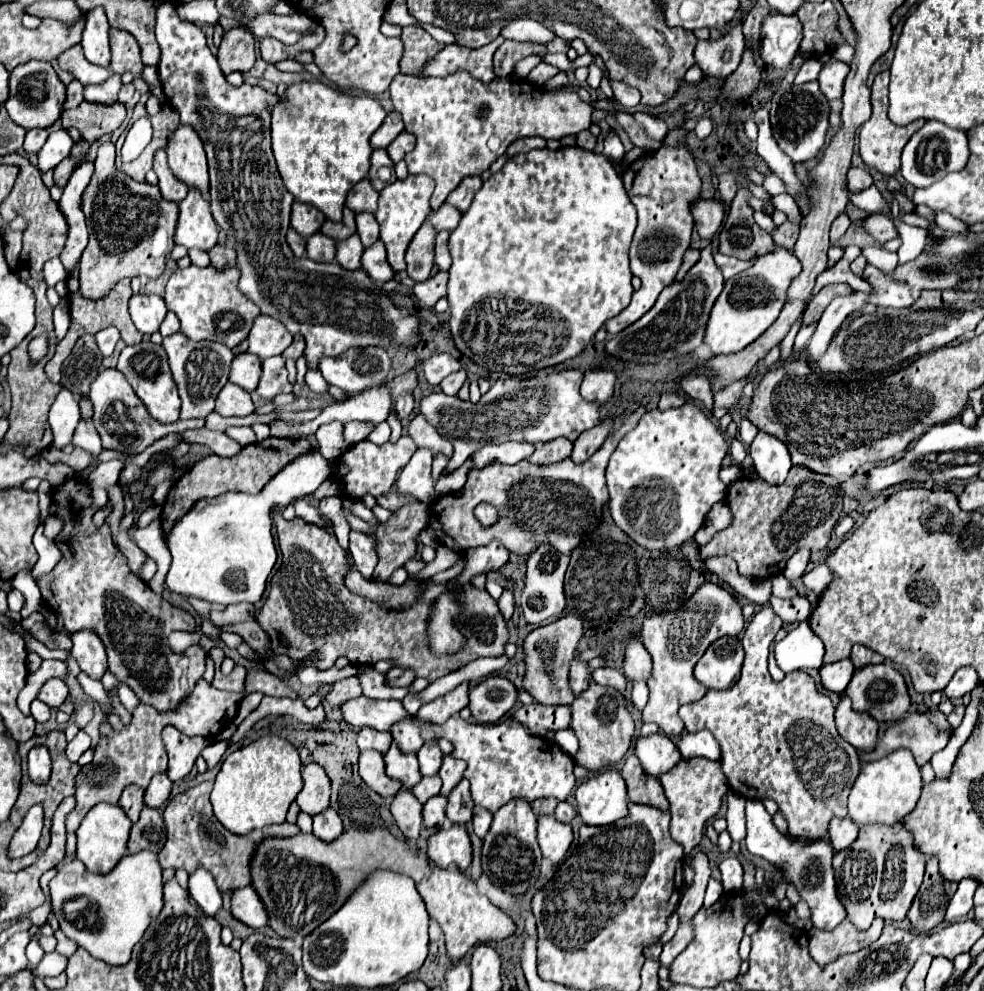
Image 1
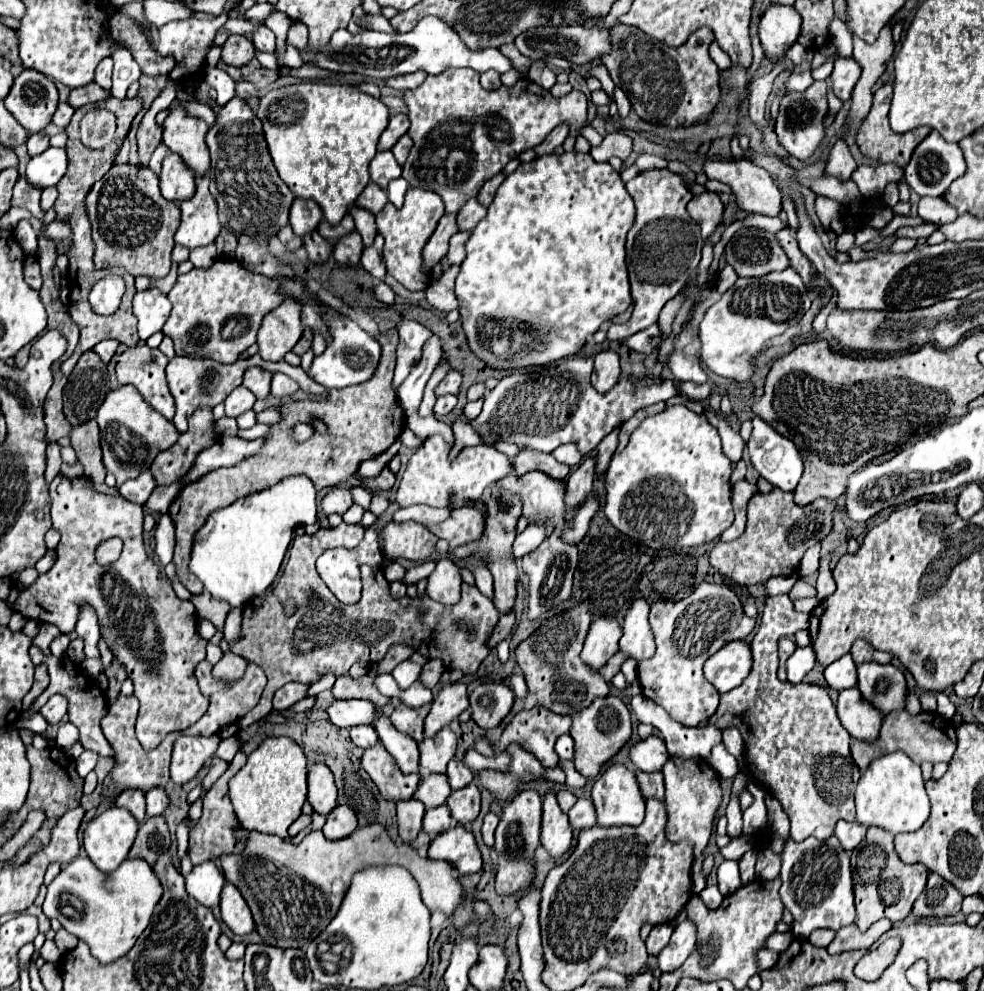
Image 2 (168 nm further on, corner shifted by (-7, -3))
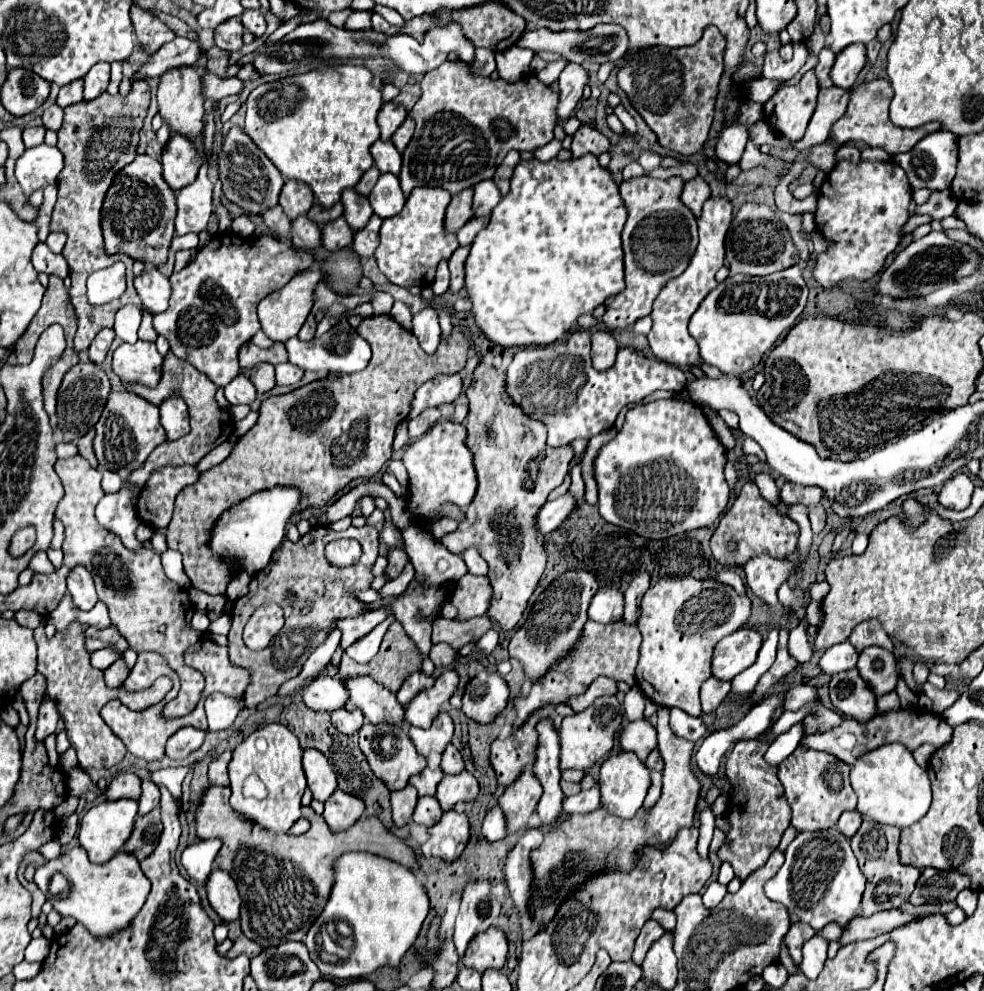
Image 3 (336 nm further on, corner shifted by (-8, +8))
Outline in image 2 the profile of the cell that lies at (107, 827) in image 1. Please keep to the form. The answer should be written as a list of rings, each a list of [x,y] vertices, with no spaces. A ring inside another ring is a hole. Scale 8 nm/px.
[[[116,805],[94,817],[82,835],[82,845],[102,873],[112,873],[126,857],[138,831],[136,819]]]

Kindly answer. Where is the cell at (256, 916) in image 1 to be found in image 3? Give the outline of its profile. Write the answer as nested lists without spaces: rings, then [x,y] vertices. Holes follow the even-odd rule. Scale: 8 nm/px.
[[[213,870],[211,876],[207,878],[205,888],[207,888],[207,900],[211,908],[219,914],[223,922],[231,922],[239,918],[241,900],[239,900],[239,892],[229,872]]]

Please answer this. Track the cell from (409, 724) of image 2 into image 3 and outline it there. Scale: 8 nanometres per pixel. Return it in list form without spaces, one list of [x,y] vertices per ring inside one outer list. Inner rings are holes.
[[[417,670],[417,672],[413,672],[411,676],[407,676],[407,682],[403,682],[403,686],[401,686],[399,692],[397,692],[397,700],[399,700],[401,704],[407,704],[407,702],[409,702],[413,696],[417,696],[423,688],[433,686],[433,682],[435,682],[433,676],[427,676],[423,670]]]

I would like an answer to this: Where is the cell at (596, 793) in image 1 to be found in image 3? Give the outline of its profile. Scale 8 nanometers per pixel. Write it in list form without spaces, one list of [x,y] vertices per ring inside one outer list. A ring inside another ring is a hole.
[[[619,752],[615,756],[609,756],[603,762],[601,776],[599,776],[603,808],[619,818],[633,818],[637,814],[637,810],[643,806],[643,800],[645,800],[647,790],[651,786],[649,776],[651,776],[649,768],[633,752]]]

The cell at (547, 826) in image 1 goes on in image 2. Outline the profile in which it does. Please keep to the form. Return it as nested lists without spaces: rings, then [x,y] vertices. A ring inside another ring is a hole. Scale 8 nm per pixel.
[[[548,793],[544,797],[544,807],[542,807],[542,847],[550,851],[552,857],[562,857],[570,851],[572,847],[572,827],[568,823],[568,817],[560,811],[556,803],[556,795]]]

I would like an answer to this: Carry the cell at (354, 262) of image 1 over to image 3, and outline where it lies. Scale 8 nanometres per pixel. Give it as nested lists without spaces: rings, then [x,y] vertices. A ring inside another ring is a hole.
[[[339,218],[339,220],[331,220],[327,224],[321,226],[321,244],[327,250],[341,250],[351,246],[353,242],[353,230],[349,228],[349,224]]]

